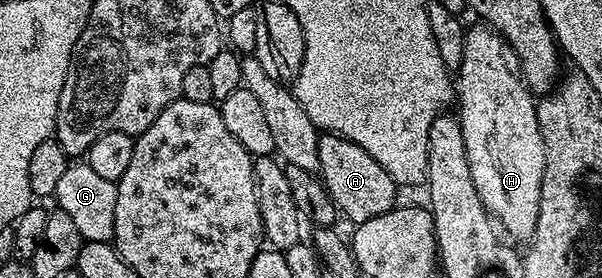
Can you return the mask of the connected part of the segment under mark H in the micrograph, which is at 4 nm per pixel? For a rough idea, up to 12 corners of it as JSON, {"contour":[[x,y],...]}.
{"contour":[[465,32],[470,175],[509,238],[538,223],[544,140],[516,52]]}

